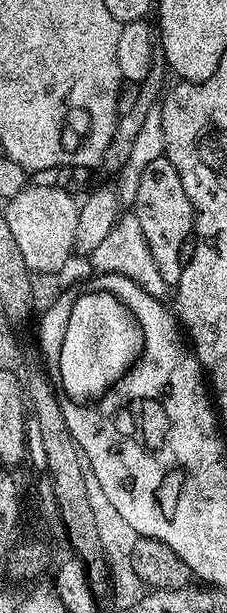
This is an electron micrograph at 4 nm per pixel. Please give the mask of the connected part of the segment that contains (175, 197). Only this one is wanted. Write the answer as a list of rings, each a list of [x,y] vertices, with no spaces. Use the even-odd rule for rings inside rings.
[[[167,157],[146,165],[138,185],[134,214],[138,217],[138,225],[142,225],[142,234],[146,236],[146,245],[150,245],[154,265],[158,265],[162,273],[162,281],[175,285],[184,272],[184,265],[179,261],[182,241],[194,234],[194,212],[186,189],[182,189],[182,177],[178,177],[178,169],[170,165]]]

